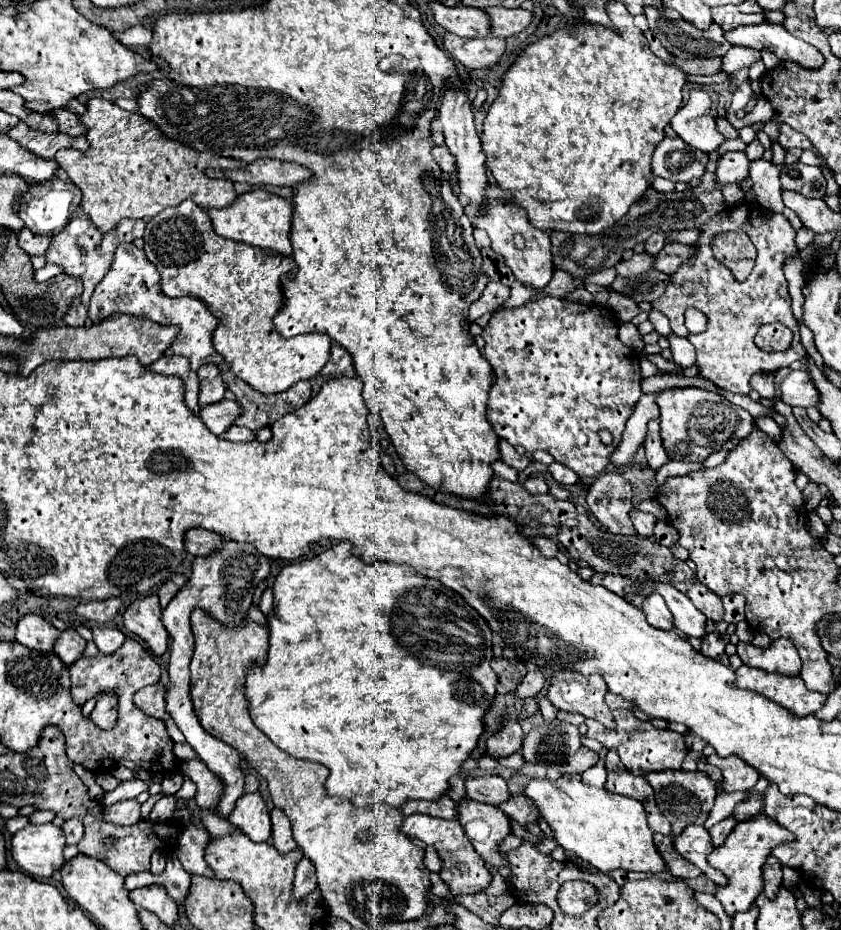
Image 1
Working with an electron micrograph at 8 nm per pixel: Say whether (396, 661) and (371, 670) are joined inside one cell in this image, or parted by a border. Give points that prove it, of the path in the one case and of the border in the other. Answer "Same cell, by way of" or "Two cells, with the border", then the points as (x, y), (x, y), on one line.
Same cell, by way of (383, 664)

